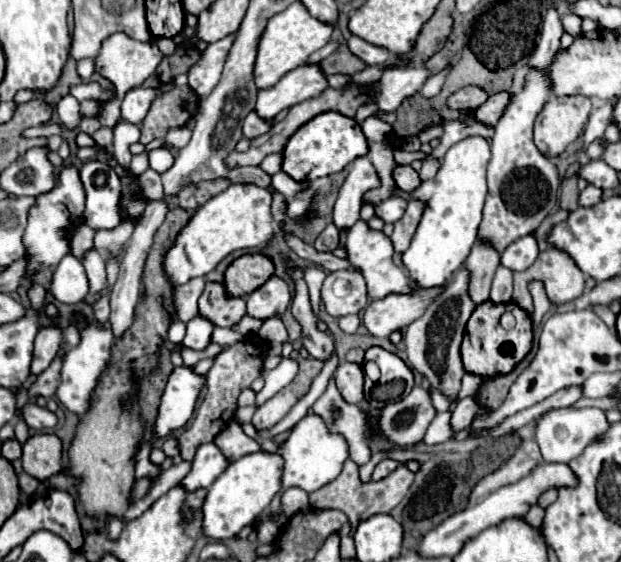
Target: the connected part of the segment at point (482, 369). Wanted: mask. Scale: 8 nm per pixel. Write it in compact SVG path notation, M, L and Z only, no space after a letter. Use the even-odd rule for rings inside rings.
M487 300L475 306L467 322L467 330L465 330L463 344L461 344L461 356L463 356L463 364L467 372L481 376L481 378L495 378L495 376L513 372L515 366L531 352L531 348L533 348L533 322L531 322L529 312L523 310L515 302L495 304ZM505 310L509 310L517 318L517 324L513 330L503 330L503 326L499 324L499 318Z

